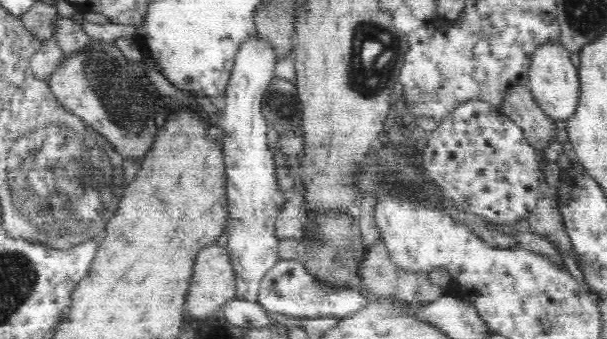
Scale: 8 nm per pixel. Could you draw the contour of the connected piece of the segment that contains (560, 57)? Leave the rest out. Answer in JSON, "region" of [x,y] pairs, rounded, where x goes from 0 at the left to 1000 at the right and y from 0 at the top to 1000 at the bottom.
{"region":[[[918,121],[895,124],[873,171],[868,254],[878,292],[893,324],[913,354],[934,354],[946,336],[956,286],[952,204],[937,174],[939,153]]]}

